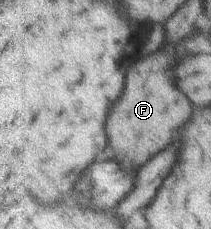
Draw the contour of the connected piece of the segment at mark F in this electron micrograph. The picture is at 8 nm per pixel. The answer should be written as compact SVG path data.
M183 50L175 54L161 52L157 54L157 60L155 54L151 54L145 62L137 62L133 66L133 72L129 68L127 88L123 90L123 96L115 102L117 114L111 112L111 120L107 120L107 136L111 136L109 146L113 148L115 162L123 164L125 172L139 170L143 164L149 162L149 158L153 158L171 142L175 142L181 124L187 122L193 112L193 104L187 100L187 96L183 96L183 92L179 92L179 88L171 84L171 66L181 54Z

